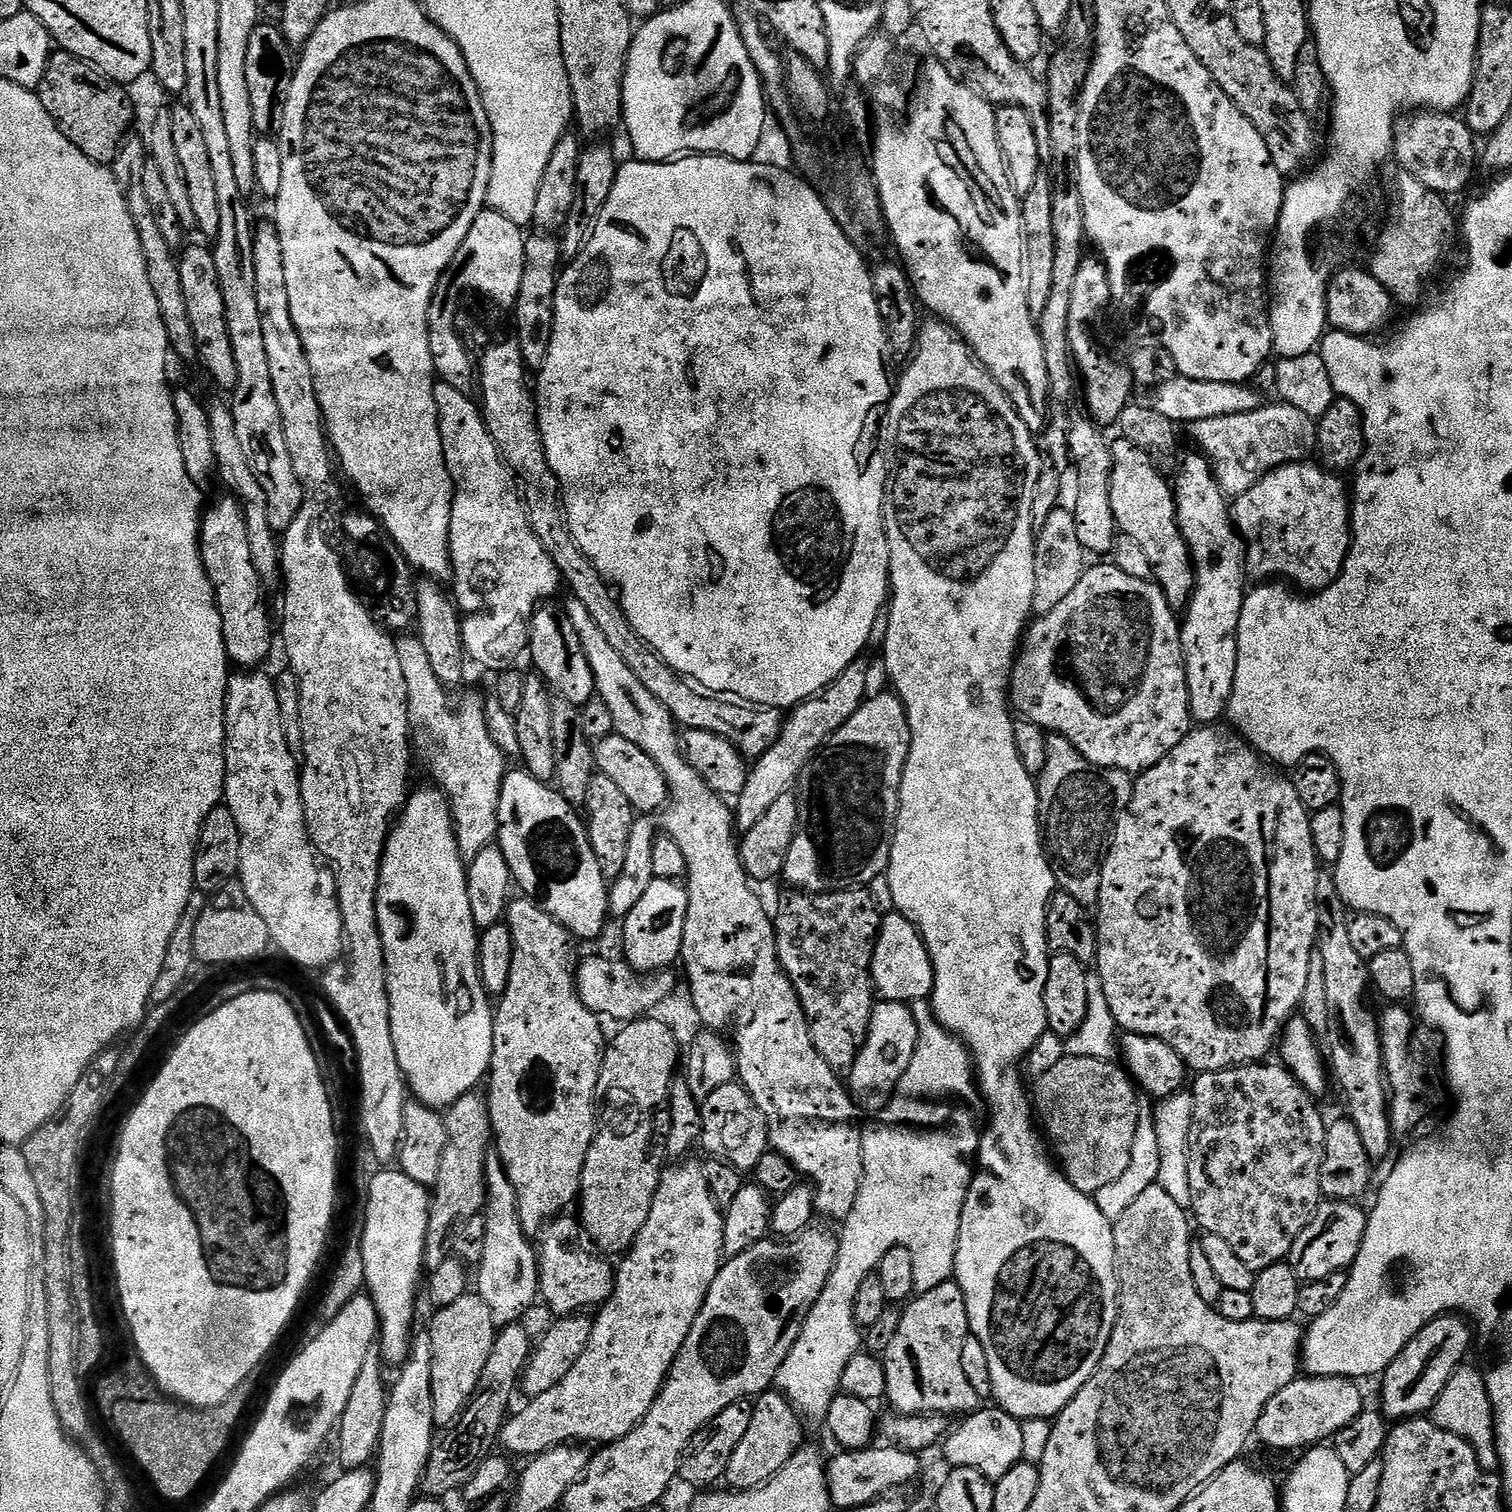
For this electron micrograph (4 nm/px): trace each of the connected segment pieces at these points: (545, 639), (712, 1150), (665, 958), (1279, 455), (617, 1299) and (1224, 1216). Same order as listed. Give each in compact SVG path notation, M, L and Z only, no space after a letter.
M544 602L532 615L532 633L528 635L527 651L532 652L535 671L556 696L566 698L566 702L582 706L596 696L596 679L590 662L586 660L586 650L582 648L582 638L574 630L574 622L556 602Z
M733 1082L718 1086L700 1104L702 1114L702 1134L700 1144L714 1160L721 1160L734 1166L741 1174L751 1173L762 1162L762 1154L770 1150L768 1143L768 1123L758 1110L754 1098L745 1090L743 1084Z
M655 878L646 886L646 894L638 898L638 906L630 910L630 914L623 917L624 924L624 952L623 959L634 971L641 974L655 974L673 967L672 963L681 959L684 951L684 923L688 909L688 890L683 883L674 880L657 880Z
M1283 402L1276 404L1265 403L1258 410L1250 410L1248 414L1225 414L1223 418L1202 418L1202 422L1190 425L1192 440L1197 444L1199 451L1212 461L1212 470L1216 473L1216 480L1220 483L1225 496L1235 498L1246 494L1250 486L1254 486L1268 472L1281 468L1283 464L1295 464L1317 451L1316 430L1317 421L1313 417L1302 414L1294 406Z
M688 1158L683 1162L676 1162L665 1167L664 1171L660 1173L660 1185L654 1194L654 1202L650 1206L650 1218L646 1218L646 1226L642 1226L638 1238L621 1259L625 1260L621 1262L620 1268L618 1264L615 1269L616 1285L612 1288L612 1297L599 1309L599 1312L601 1311L600 1317L595 1317L592 1320L592 1337L586 1346L586 1350L582 1353L582 1358L578 1358L578 1362L574 1362L574 1367L571 1368L570 1374L566 1374L566 1378L562 1378L562 1382L558 1386L554 1386L554 1390L546 1390L546 1394L531 1397L527 1401L528 1405L517 1416L516 1413L509 1415L504 1422L503 1428L500 1429L499 1447L504 1447L505 1449L501 1449L513 1457L524 1456L523 1458L531 1458L551 1448L559 1448L561 1444L579 1442L584 1446L603 1446L613 1444L615 1440L625 1440L642 1422L642 1418L646 1418L650 1406L654 1406L654 1402L660 1393L660 1388L664 1385L664 1380L668 1376L668 1371L672 1368L672 1363L678 1358L678 1354L690 1334L690 1326L694 1326L694 1318L698 1318L698 1314L706 1302L706 1294L710 1290L714 1278L720 1273L720 1265L725 1259L724 1247L722 1246L723 1229L724 1213L716 1205L716 1199L710 1194L710 1186L706 1182L703 1163L699 1159L696 1161L696 1158Z
M1257 1062L1255 1064L1241 1064L1238 1068L1227 1068L1226 1070L1218 1070L1217 1072L1202 1072L1195 1077L1196 1085L1190 1088L1192 1097L1194 1098L1194 1118L1190 1126L1190 1198L1192 1206L1190 1209L1191 1215L1194 1217L1195 1223L1205 1229L1203 1230L1209 1236L1217 1236L1224 1239L1225 1242L1230 1242L1230 1247L1238 1253L1238 1258L1242 1258L1242 1262L1246 1262L1246 1266L1250 1266L1250 1270L1254 1273L1266 1270L1270 1266L1287 1261L1290 1250L1294 1246L1294 1242L1298 1238L1298 1234L1302 1234L1302 1230L1306 1230L1312 1219L1316 1216L1317 1210L1320 1209L1322 1203L1322 1193L1320 1190L1320 1179L1322 1178L1322 1162L1324 1161L1324 1147L1326 1146L1326 1134L1328 1133L1328 1124L1324 1116L1320 1113L1320 1108L1317 1101L1312 1097L1305 1088L1300 1085L1291 1072L1284 1067L1283 1063L1275 1062L1276 1064L1268 1064L1269 1062Z

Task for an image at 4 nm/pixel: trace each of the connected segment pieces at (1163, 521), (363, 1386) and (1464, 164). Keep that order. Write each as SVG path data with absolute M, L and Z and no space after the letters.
M1120 438L1112 444L1112 485L1110 486L1110 506L1114 506L1116 527L1123 535L1134 538L1142 550L1150 558L1152 575L1155 583L1164 589L1164 596L1172 611L1180 614L1187 609L1192 600L1192 591L1196 589L1196 565L1192 562L1192 554L1188 550L1188 543L1176 521L1176 493L1170 480L1160 472L1155 460L1146 454L1146 450L1139 448L1133 440Z
M372 1347L366 1354L366 1362L362 1362L362 1370L358 1370L358 1379L354 1381L354 1390L350 1390L350 1398L346 1402L346 1410L340 1416L339 1425L334 1433L336 1452L340 1455L340 1468L366 1468L373 1463L380 1447L382 1422L388 1409L389 1385L384 1385L386 1365L379 1347Z
M1420 110L1411 119L1404 118L1397 123L1394 160L1401 164L1399 167L1403 171L1418 178L1422 186L1452 198L1471 182L1476 168L1478 172L1478 144L1476 148L1475 142L1474 133L1459 115Z

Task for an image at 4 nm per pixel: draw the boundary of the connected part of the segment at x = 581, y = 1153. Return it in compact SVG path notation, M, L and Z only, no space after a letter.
M519 899L509 903L506 913L514 938L514 962L510 964L510 982L494 1008L494 1050L486 1095L494 1148L514 1186L522 1230L529 1238L536 1238L551 1220L577 1203L586 1154L598 1127L596 1083L606 1036L604 1040L601 1017L595 1016L576 993L578 955L572 933L546 914L540 904Z

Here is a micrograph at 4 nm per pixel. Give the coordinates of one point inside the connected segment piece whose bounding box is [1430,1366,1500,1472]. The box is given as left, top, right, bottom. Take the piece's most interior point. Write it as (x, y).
(1464, 1408)

